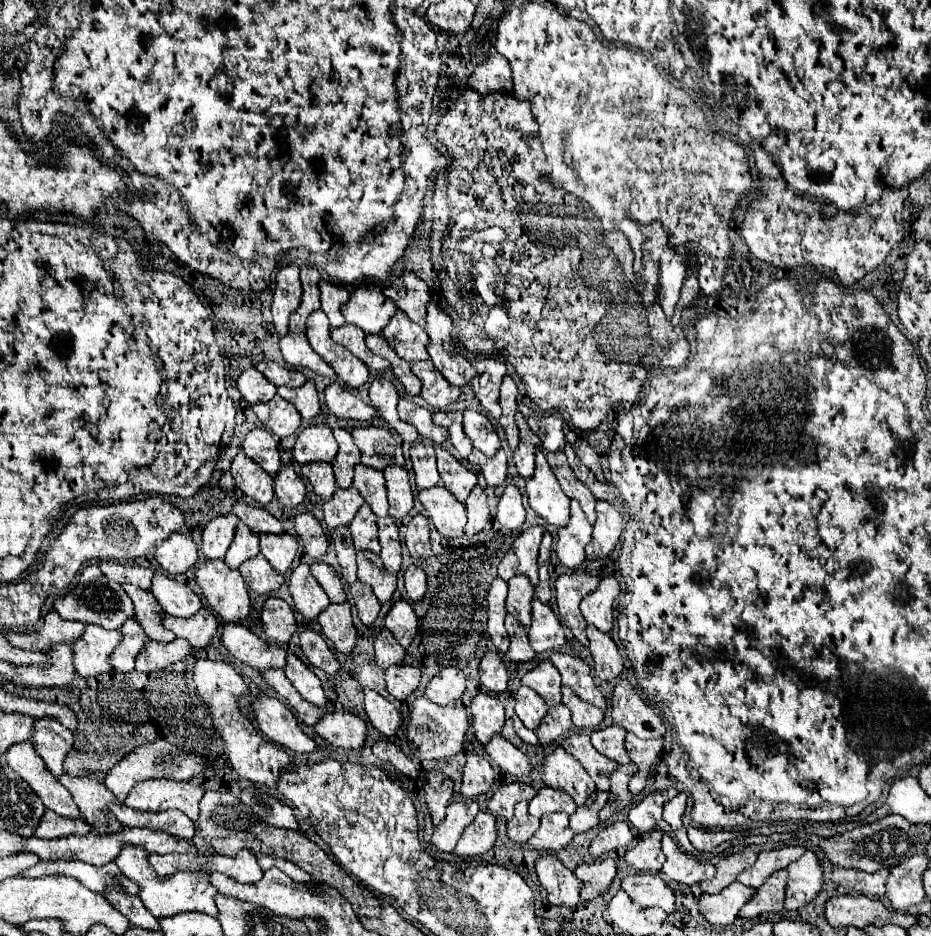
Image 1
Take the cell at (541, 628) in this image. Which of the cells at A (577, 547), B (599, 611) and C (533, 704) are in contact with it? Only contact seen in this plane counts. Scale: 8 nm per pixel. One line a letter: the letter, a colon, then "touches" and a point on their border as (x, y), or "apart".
A: apart
B: apart
C: apart

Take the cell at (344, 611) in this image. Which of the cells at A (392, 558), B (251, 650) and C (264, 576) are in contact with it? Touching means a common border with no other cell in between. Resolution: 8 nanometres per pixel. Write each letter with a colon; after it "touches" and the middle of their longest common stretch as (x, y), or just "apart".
A: apart
B: apart
C: apart

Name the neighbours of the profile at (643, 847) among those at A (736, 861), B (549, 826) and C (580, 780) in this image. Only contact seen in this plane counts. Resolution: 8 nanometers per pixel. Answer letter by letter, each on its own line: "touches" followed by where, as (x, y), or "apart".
A: apart
B: apart
C: apart

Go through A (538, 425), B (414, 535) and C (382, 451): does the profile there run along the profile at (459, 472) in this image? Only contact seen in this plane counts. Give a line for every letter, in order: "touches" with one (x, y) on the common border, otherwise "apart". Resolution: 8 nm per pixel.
A: apart
B: apart
C: apart

